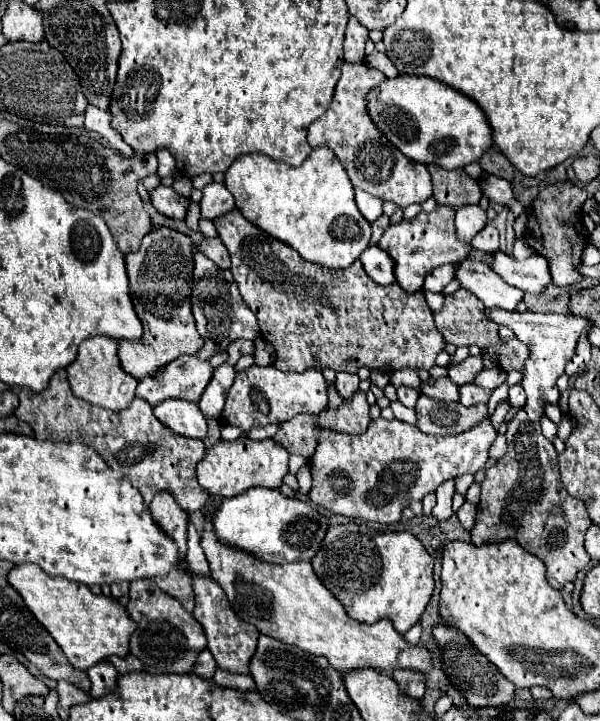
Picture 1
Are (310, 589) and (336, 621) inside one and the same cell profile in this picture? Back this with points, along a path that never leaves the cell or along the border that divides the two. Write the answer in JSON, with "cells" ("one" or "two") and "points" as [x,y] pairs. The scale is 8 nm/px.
{"cells":"one","points":[[326,612]]}

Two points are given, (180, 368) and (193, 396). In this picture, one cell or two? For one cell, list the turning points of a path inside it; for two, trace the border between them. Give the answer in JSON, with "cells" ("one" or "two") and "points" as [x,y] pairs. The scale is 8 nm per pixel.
{"cells":"one","points":[[183,385]]}

